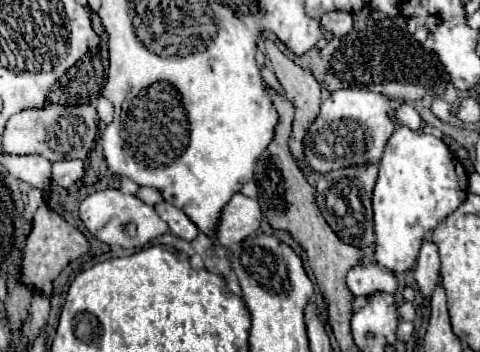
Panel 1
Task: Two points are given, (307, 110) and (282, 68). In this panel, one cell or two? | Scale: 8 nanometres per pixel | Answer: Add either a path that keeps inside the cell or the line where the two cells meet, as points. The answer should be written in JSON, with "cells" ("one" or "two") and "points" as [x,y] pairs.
{"cells":"one","points":[[307,94]]}

